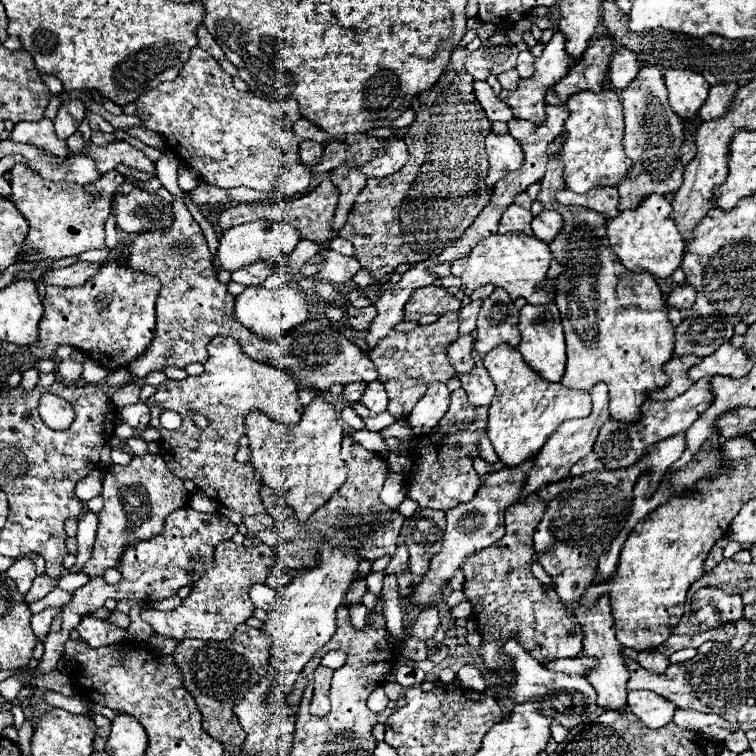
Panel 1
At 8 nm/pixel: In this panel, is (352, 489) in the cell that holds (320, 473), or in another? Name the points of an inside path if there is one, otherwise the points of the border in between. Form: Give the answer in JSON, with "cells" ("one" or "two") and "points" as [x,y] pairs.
{"cells":"two","points":[[313,514],[331,499],[331,496],[347,479],[348,468],[345,462],[343,462],[340,453],[343,441]]}

